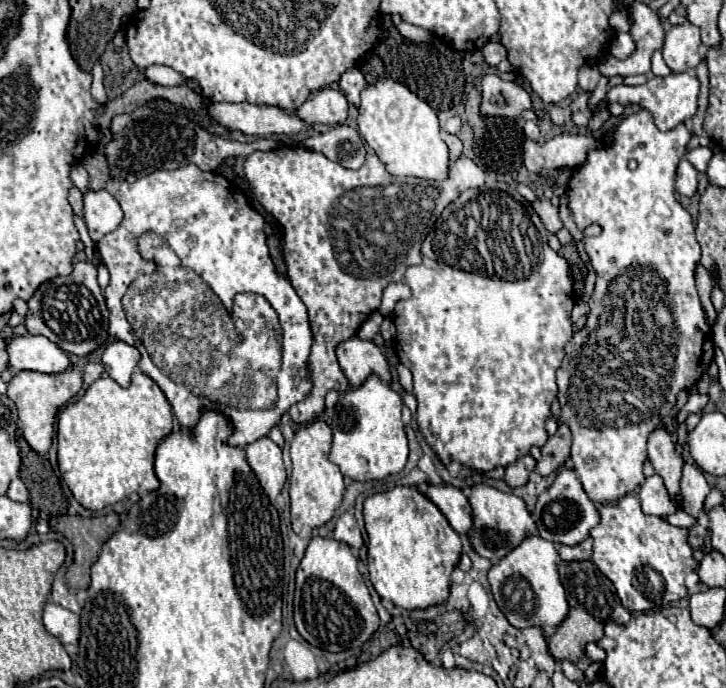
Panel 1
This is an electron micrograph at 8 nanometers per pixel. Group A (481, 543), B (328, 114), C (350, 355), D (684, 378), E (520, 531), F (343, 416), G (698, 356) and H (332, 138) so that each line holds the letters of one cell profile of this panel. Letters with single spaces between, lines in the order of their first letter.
A E
B
C
D G
F
H

